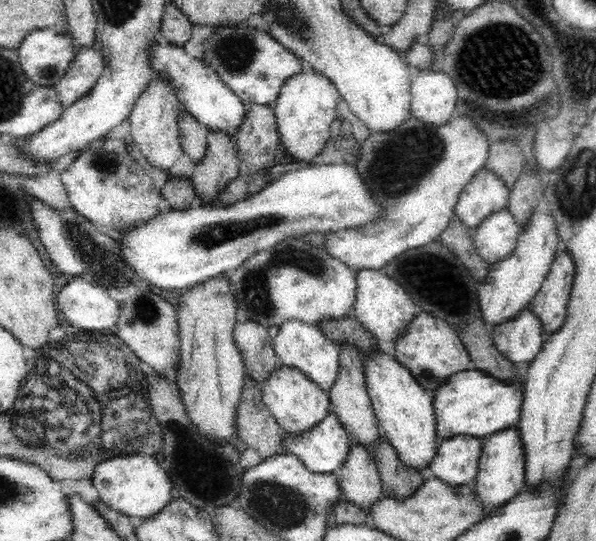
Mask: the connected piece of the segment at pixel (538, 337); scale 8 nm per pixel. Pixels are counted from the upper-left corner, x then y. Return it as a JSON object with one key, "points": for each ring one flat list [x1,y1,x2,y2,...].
{"points":[[527,307,518,317,491,330,497,350,513,364,525,368,543,348,545,333,539,318]]}

